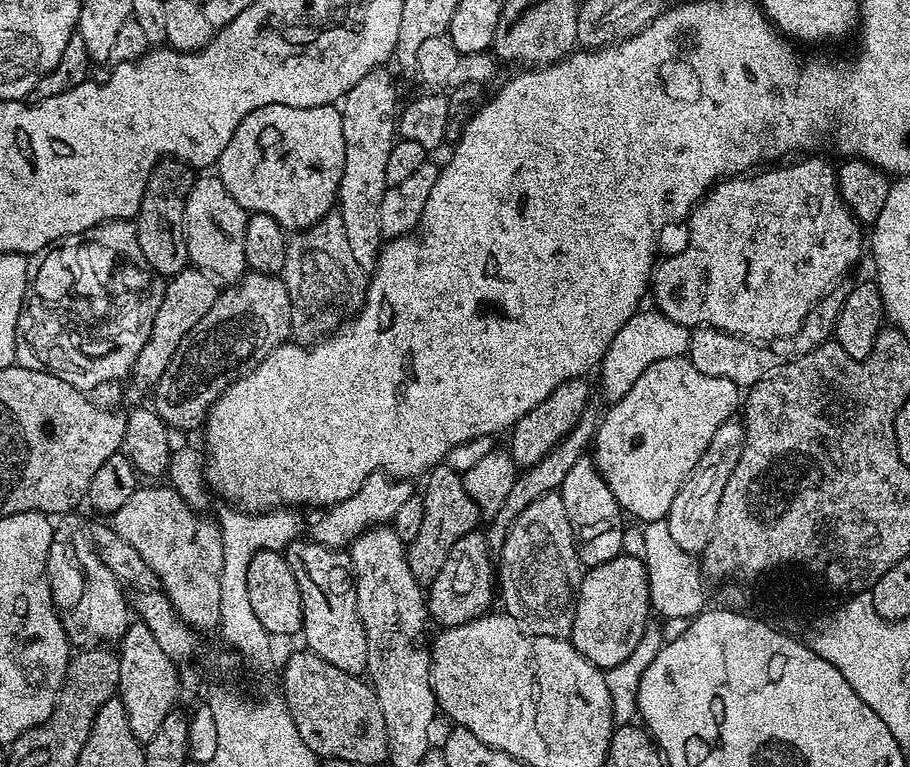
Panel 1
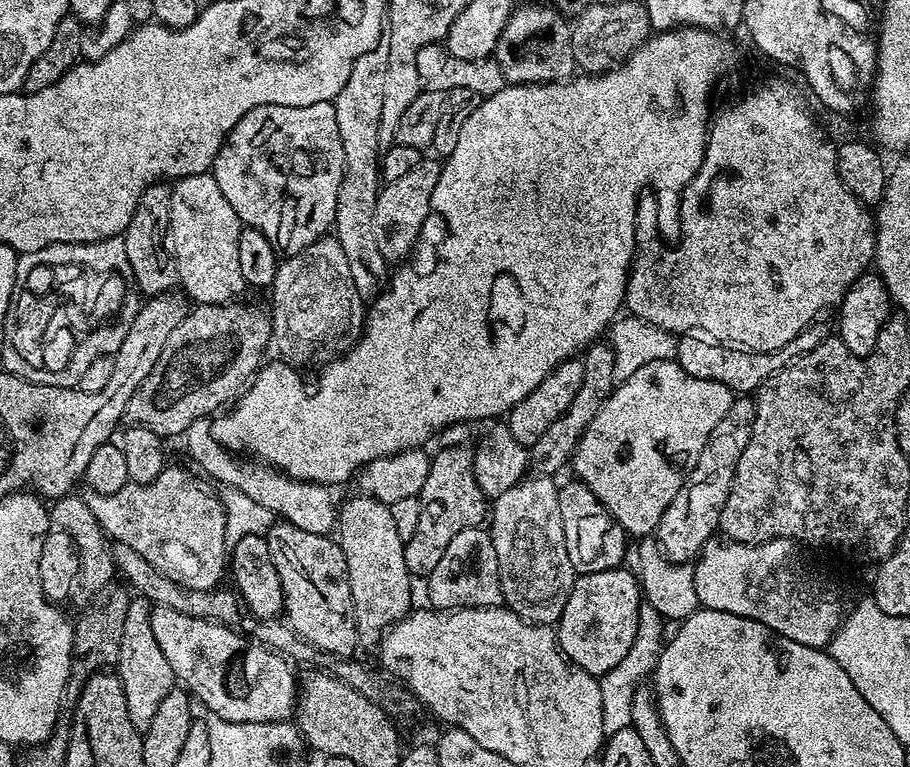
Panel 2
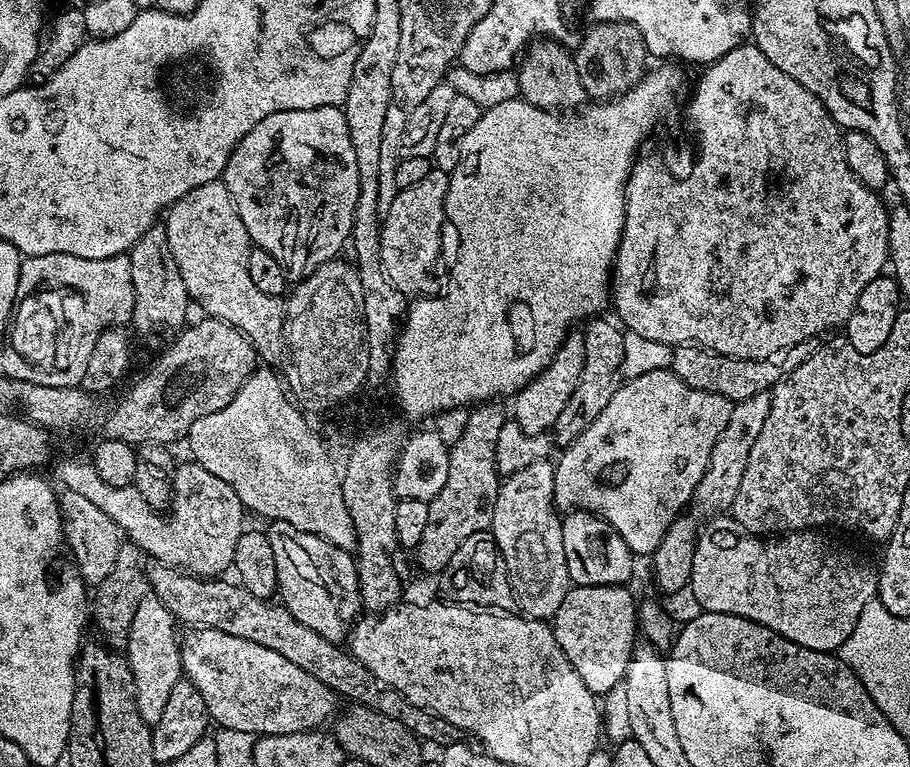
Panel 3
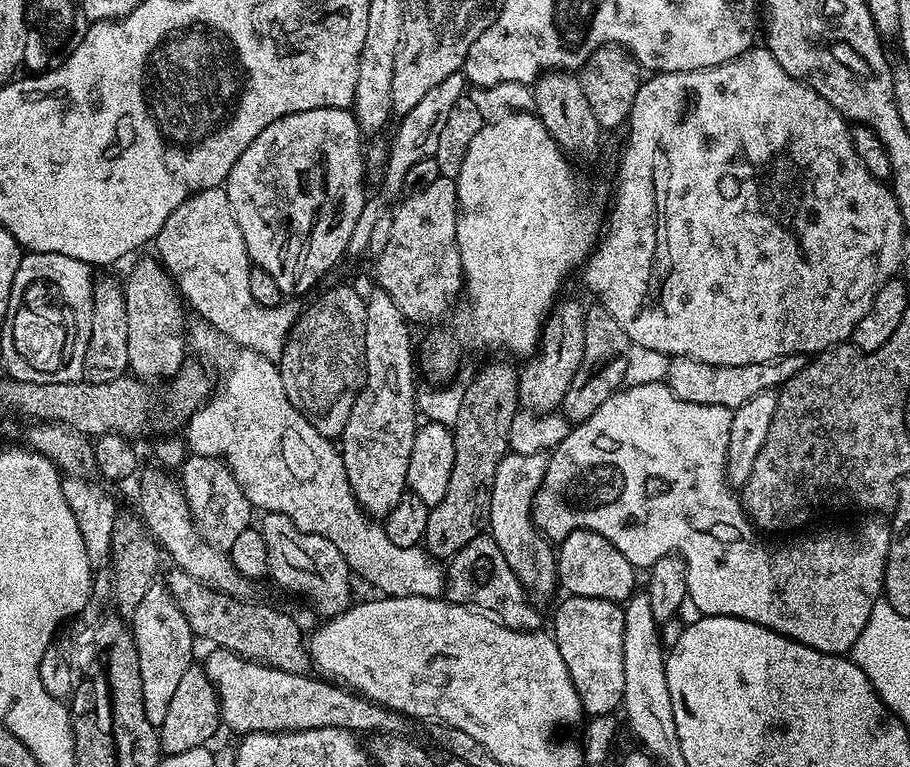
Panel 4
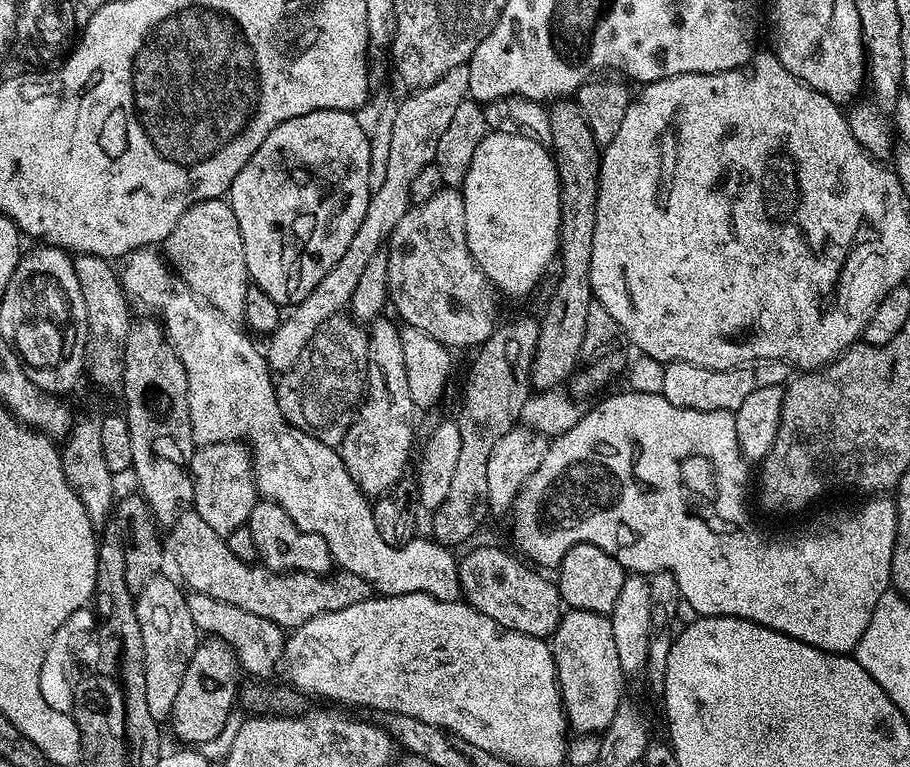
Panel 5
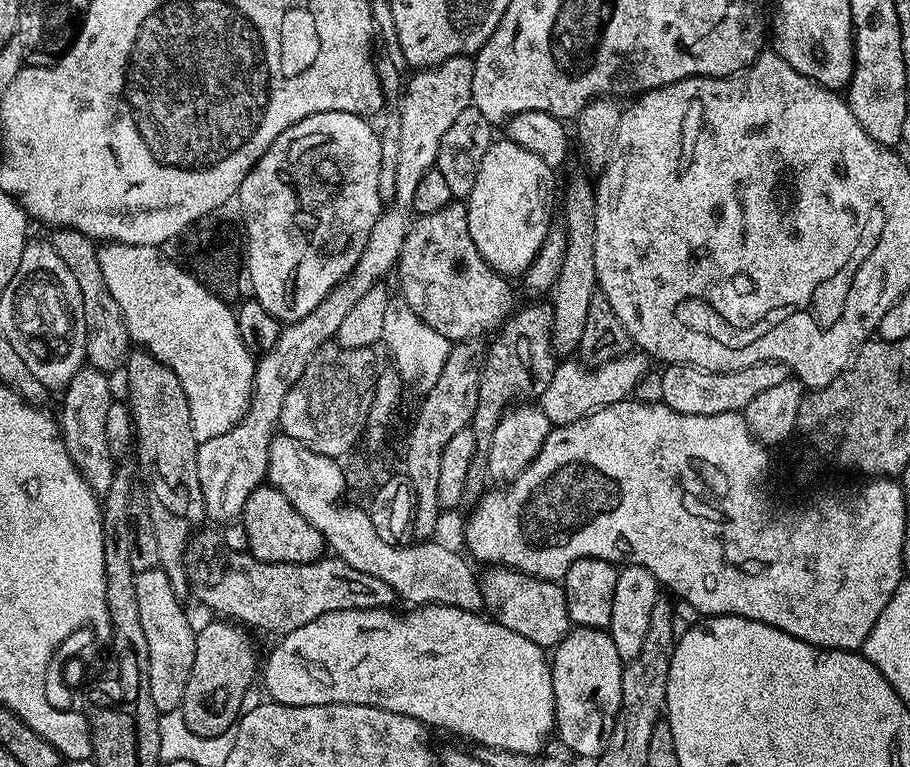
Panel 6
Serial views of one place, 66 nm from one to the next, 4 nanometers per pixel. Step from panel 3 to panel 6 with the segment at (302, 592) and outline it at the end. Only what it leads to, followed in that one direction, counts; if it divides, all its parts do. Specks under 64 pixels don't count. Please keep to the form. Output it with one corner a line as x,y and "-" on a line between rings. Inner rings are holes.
275,486
258,487
250,494
250,498
246,498
242,523
246,530
247,551
262,562
311,564
313,560
321,559
325,555
326,545
323,534
314,526
310,526
310,522
306,522
306,518
302,518
302,514
298,514
298,510
294,510
294,506
290,504
290,498
286,498
286,494
279,492

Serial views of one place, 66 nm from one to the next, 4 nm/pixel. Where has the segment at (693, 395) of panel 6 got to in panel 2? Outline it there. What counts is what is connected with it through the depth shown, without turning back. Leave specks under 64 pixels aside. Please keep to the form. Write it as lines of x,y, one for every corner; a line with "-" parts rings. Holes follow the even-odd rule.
820,323
809,324
806,331
799,332
783,350
778,352
750,352
747,348
725,346
719,342
713,342
700,334
684,334
677,339
674,359
682,366
682,370
686,370
686,374
694,374
694,378
722,382
722,386
726,386
734,394
752,394
779,368
785,368
790,362
790,358
806,354
810,350
814,350
814,346
829,339
830,332
828,332
827,326

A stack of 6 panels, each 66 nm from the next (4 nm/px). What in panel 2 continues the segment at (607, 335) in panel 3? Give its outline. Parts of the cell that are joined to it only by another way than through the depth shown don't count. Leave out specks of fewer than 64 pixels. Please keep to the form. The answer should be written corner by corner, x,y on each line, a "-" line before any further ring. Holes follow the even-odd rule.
611,343
593,344
591,348
587,349
583,361
582,387
578,390
578,395
574,398
570,410
562,418
558,418
558,422
554,422
554,426
550,426
550,430
546,430
546,434
538,443
531,445
530,468
533,473
555,477
556,472
562,471
563,468
567,469
572,463
572,457
575,456
576,448
579,447
580,440
586,434
590,422
594,422
598,410
602,410
604,403
612,396
616,371
614,370
614,350

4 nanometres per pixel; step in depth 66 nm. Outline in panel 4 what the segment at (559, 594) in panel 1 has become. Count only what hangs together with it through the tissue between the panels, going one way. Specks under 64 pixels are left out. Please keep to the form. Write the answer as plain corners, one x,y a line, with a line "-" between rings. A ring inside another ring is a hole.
509,451
500,460
490,494
490,518
488,519
490,534
494,542
498,542
498,550
506,554
506,562
510,562
510,570
514,570
518,582
522,582
524,591
532,598
548,596
558,588
557,549
537,528
534,519
536,492
542,486
548,458
548,452
518,454

